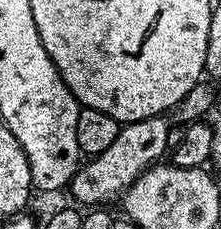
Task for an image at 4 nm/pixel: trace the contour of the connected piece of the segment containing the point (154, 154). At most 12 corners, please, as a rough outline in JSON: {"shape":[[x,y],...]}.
{"shape":[[169,117],[125,123],[68,187],[77,205],[121,199],[171,149]]}

